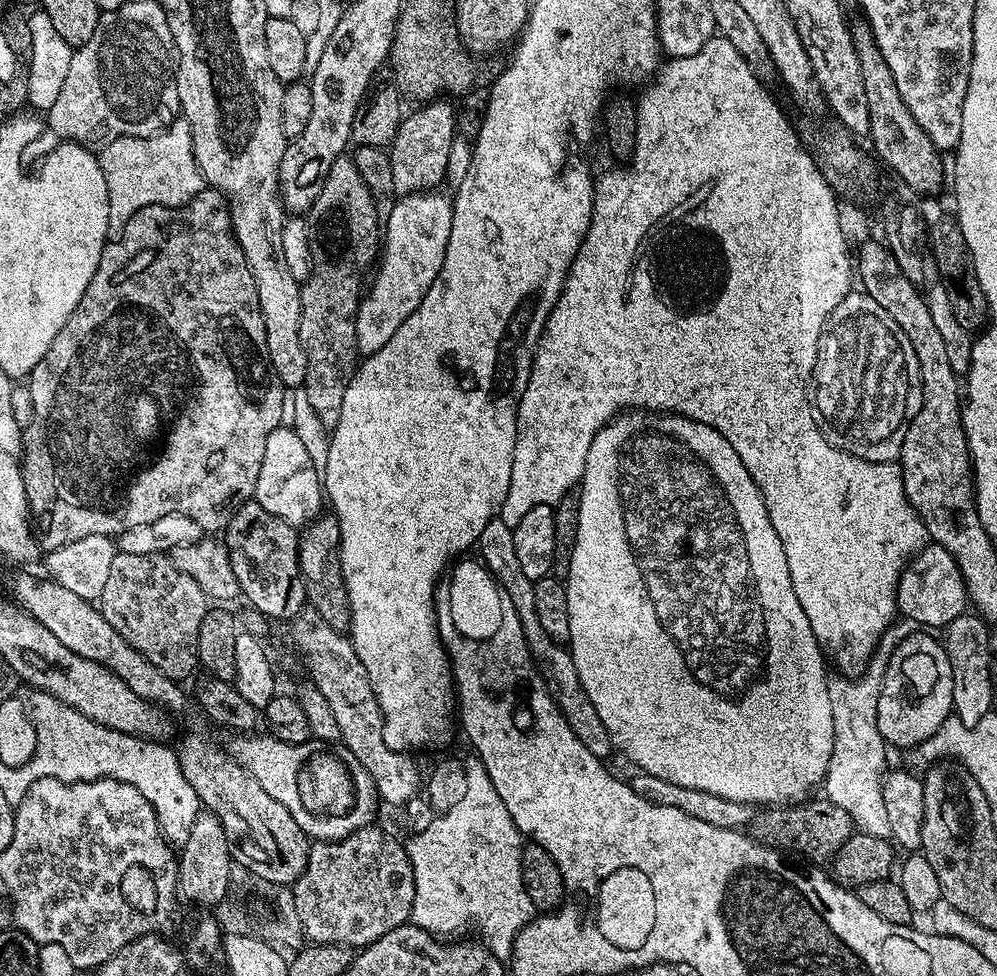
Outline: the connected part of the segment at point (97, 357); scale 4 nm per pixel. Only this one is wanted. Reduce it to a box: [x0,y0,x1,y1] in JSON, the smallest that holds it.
[22,187,286,549]

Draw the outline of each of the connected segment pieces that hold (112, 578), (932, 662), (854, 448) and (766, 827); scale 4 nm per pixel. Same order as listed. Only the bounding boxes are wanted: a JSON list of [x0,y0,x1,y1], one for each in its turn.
[[98,551,210,682],[876,635,953,749],[812,290,924,464],[746,798,854,866]]

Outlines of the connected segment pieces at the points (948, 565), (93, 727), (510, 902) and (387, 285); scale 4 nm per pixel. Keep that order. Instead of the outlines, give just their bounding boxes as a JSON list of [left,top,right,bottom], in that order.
[[896,542,969,630],[20,695,202,846],[406,776,534,938],[356,190,453,354]]

